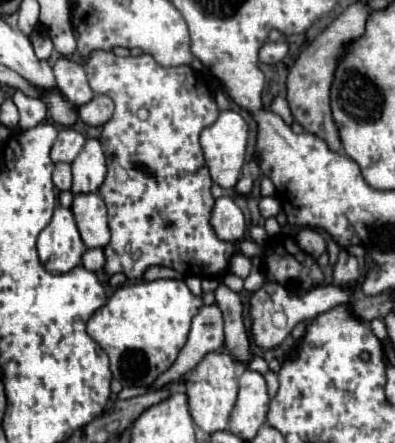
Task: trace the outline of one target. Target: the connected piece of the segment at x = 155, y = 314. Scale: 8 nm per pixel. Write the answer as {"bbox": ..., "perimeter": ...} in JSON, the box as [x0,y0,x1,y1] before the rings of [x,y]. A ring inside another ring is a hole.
{"bbox":[86,280,202,388],"perimeter":[[[182,280],[138,282],[120,286],[108,302],[90,316],[86,330],[108,354],[110,372],[124,388],[150,386],[174,364],[200,306],[202,298],[192,296]]]}

